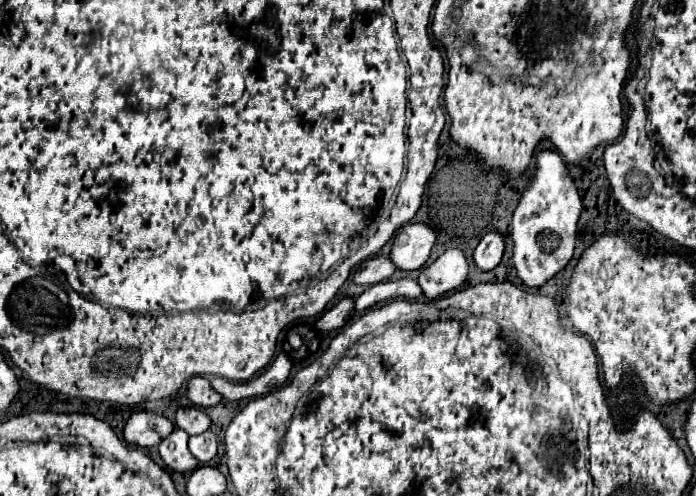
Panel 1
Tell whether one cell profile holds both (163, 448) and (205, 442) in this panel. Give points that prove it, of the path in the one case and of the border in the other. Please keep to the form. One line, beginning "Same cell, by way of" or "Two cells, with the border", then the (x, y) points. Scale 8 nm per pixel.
Two cells, with the border (189, 436), (188, 447), (190, 453), (192, 453), (192, 455), (199, 461), (200, 465)

